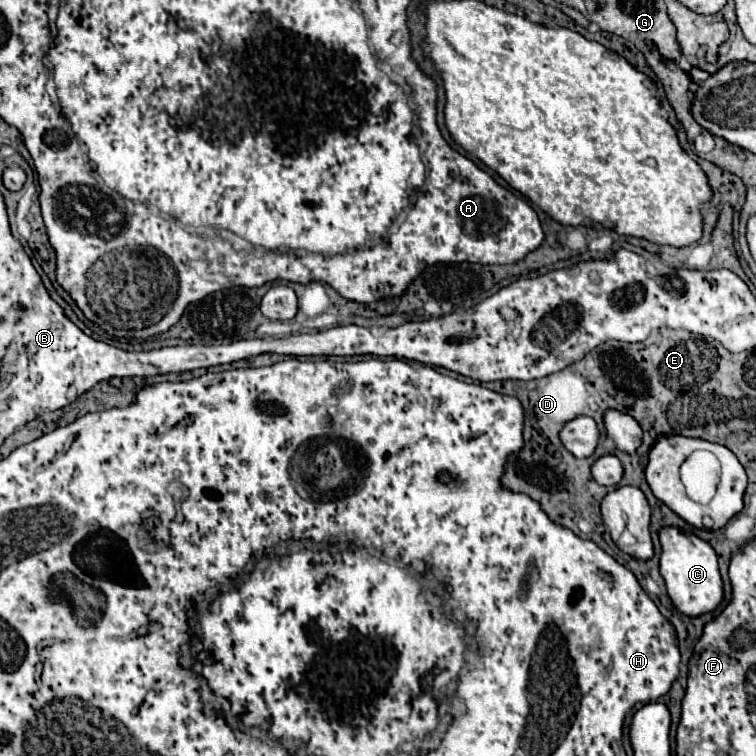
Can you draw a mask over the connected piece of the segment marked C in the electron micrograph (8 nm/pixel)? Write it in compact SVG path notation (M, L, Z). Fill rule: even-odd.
M664 527L660 531L660 543L662 543L660 573L668 583L668 595L674 607L688 617L700 617L716 611L724 601L724 587L714 549L694 533L684 533L676 527Z

